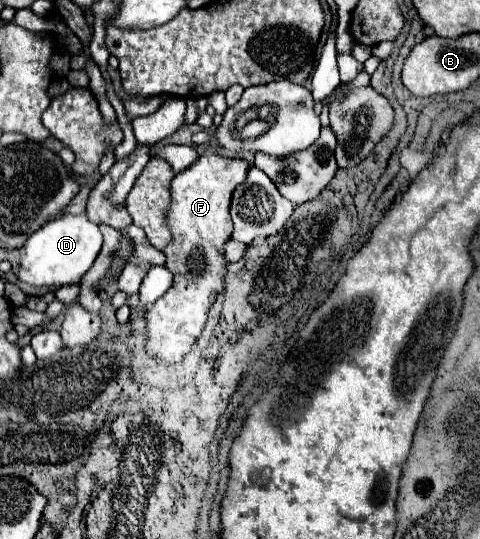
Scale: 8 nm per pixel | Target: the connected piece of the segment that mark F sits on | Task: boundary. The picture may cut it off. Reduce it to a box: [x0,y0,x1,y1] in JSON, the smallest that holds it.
[146,150,250,362]

